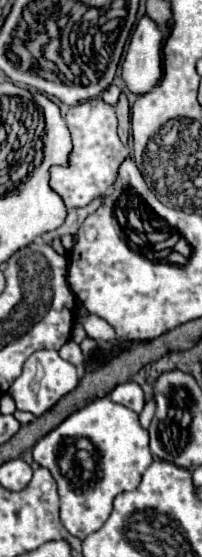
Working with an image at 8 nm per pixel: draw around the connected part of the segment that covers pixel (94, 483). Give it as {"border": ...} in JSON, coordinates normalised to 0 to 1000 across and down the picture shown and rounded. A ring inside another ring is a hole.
{"border":[[[535,711],[475,715],[465,722],[337,747],[307,761],[287,761],[257,776],[238,776],[168,797],[158,815],[198,837],[238,840],[277,855],[297,876],[297,934],[317,948],[396,969],[475,955],[535,934],[554,919],[554,901],[594,883],[653,883],[683,876],[713,844],[762,826],[733,801],[733,776],[693,765],[683,743],[604,725],[554,722]],[[386,786],[446,786],[485,811],[465,855],[436,865],[386,855],[337,855],[337,840],[307,844],[297,829],[327,811],[327,790]]]}

